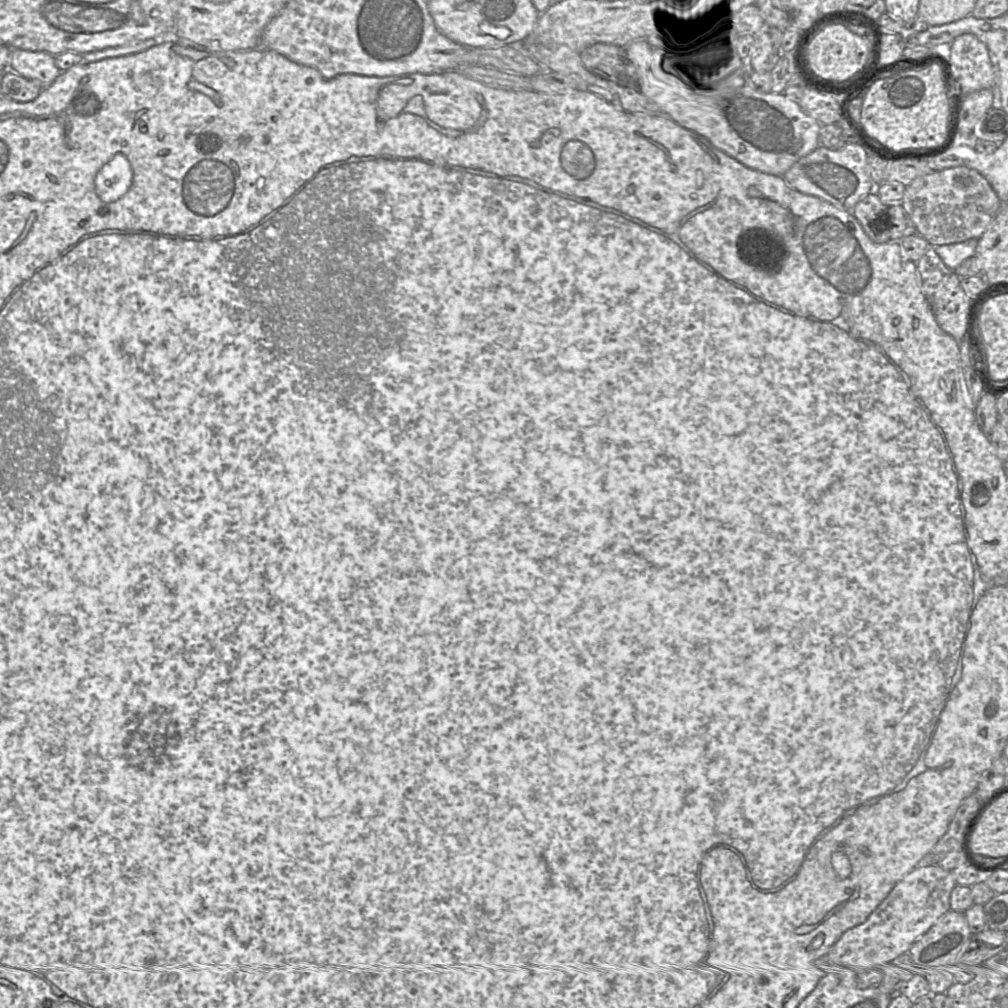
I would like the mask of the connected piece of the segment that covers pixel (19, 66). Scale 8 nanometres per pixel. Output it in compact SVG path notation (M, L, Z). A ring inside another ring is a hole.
M11 49L9 69L43 87L51 85L61 73L55 64L55 56L20 49Z

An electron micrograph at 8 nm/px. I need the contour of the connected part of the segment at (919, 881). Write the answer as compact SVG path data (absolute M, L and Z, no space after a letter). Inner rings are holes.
M938 865L917 866L894 886L865 922L844 932L828 953L820 959L828 964L843 966L853 972L855 969L847 965L875 969L873 967L890 964L896 957L906 953L925 932L950 911L950 895L956 885L951 872Z

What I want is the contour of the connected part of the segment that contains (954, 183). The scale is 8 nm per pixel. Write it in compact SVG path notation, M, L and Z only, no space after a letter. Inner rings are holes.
M954 167L914 179L906 187L901 204L916 233L937 247L979 239L1003 202L982 174L967 167Z

